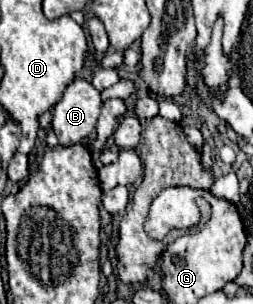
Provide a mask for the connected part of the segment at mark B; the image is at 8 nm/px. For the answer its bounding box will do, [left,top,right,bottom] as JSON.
[52,78,100,146]

